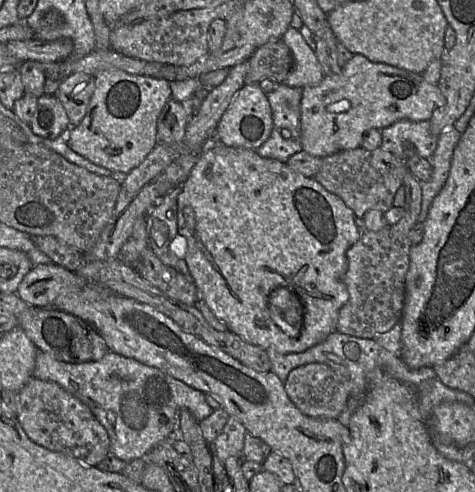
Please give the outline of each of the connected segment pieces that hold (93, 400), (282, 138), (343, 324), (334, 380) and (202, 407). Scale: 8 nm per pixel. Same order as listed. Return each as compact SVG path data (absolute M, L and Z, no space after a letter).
M38 350L33 377L57 383L86 404L109 435L110 454L129 462L144 458L159 442L177 437L176 424L169 424L169 419L145 398L146 381L153 374L160 374L158 371L112 351L97 361L67 363Z
M279 83L277 87L267 93L273 118L273 129L270 137L258 148L254 149L258 155L286 163L290 156L302 150L300 130L300 104L303 88L290 87Z
M409 171L404 175L404 215L394 225L379 231L361 230L361 236L346 252L347 271L344 283L349 291L349 300L339 310L337 332L359 338L373 338L389 331L401 321L405 301L405 278L409 268L409 251L412 246L409 232L417 223L421 210L422 183Z
M309 363L294 368L284 382L284 389L293 404L313 418L337 419L349 399L349 382L324 363Z
M165 374L165 377L179 411L187 408L198 421L212 414L214 409L207 403L205 393L169 374Z

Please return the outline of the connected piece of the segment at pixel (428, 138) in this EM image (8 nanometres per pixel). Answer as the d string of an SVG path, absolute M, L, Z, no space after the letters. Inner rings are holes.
M400 120L380 131L382 138L380 147L404 160L405 164L407 147L412 147L421 157L430 159L437 146L438 136L432 134L430 120L419 122Z

